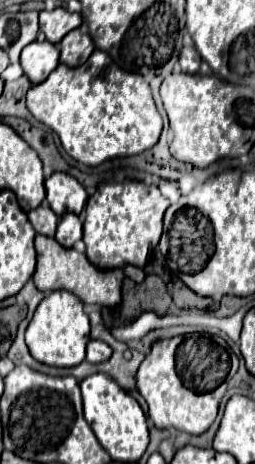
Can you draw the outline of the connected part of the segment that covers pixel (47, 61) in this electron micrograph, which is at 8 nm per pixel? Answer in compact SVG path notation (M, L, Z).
M45 38L27 44L21 52L21 66L31 84L41 84L59 64L59 48Z

